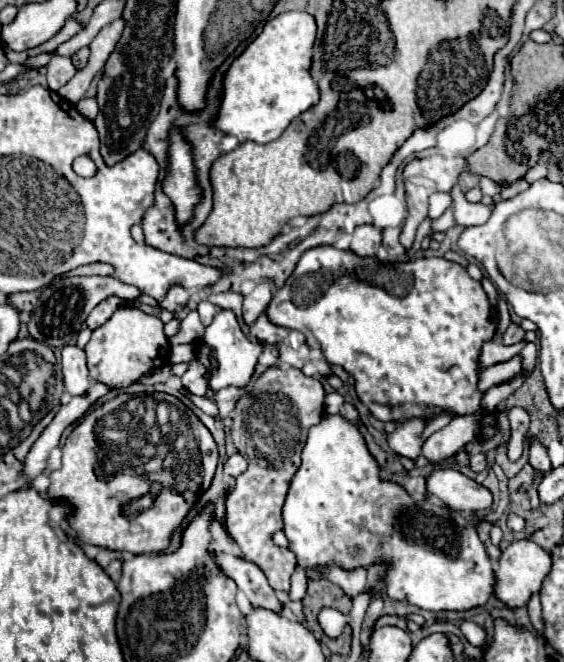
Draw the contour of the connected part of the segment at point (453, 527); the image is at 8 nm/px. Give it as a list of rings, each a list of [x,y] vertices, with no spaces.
[[[327,414],[327,416],[321,418],[319,424],[309,428],[309,438],[307,438],[307,444],[301,452],[301,466],[295,472],[293,480],[291,480],[287,500],[285,500],[285,506],[283,506],[283,522],[285,522],[285,536],[289,540],[289,548],[291,548],[291,552],[295,552],[297,564],[301,568],[325,566],[329,562],[335,562],[337,566],[341,566],[345,570],[351,570],[351,568],[357,568],[357,566],[367,568],[367,566],[371,566],[379,560],[387,562],[389,570],[387,570],[387,576],[385,576],[385,584],[387,584],[387,596],[391,600],[409,600],[411,604],[417,604],[419,608],[425,608],[425,610],[455,610],[455,612],[461,612],[461,610],[471,610],[471,608],[477,608],[477,606],[485,606],[489,602],[489,598],[493,596],[493,592],[495,592],[495,574],[493,574],[491,558],[487,556],[487,552],[483,548],[483,542],[479,540],[479,536],[477,536],[475,528],[469,524],[469,520],[463,514],[451,514],[443,504],[439,504],[435,500],[431,504],[417,504],[401,486],[391,484],[391,482],[383,482],[379,478],[379,466],[373,460],[373,456],[369,454],[361,432],[353,424],[349,424],[341,414]]]

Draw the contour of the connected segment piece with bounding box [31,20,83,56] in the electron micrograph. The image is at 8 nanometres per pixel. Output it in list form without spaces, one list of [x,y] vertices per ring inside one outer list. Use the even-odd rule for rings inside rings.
[[[67,20],[65,22],[65,26],[51,38],[51,40],[47,40],[45,44],[41,44],[41,46],[37,46],[37,48],[33,48],[31,50],[31,54],[35,56],[35,54],[41,54],[41,52],[51,52],[51,50],[55,50],[59,44],[63,44],[63,42],[67,42],[69,38],[73,38],[79,30],[81,30],[83,26],[79,24],[79,22],[75,22],[75,20]]]

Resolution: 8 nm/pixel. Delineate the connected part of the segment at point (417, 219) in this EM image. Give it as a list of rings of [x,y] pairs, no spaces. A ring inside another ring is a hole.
[[[429,156],[429,158],[415,158],[411,160],[405,168],[403,168],[403,182],[405,182],[405,200],[407,200],[407,220],[405,226],[399,234],[399,242],[403,244],[405,250],[409,250],[413,246],[415,240],[415,230],[417,226],[427,218],[427,210],[429,210],[429,196],[433,192],[447,192],[447,188],[451,188],[451,184],[457,182],[457,176],[461,174],[461,168],[465,166],[465,158],[455,156],[455,158],[443,158],[443,156]]]

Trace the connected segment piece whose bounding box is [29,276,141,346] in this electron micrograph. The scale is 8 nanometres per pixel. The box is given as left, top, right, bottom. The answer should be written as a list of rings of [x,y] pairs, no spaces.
[[[59,276],[39,296],[37,308],[29,320],[31,338],[45,342],[47,346],[65,346],[77,340],[77,334],[89,316],[89,312],[103,300],[117,296],[121,300],[133,300],[141,296],[141,290],[121,282],[115,276]]]

